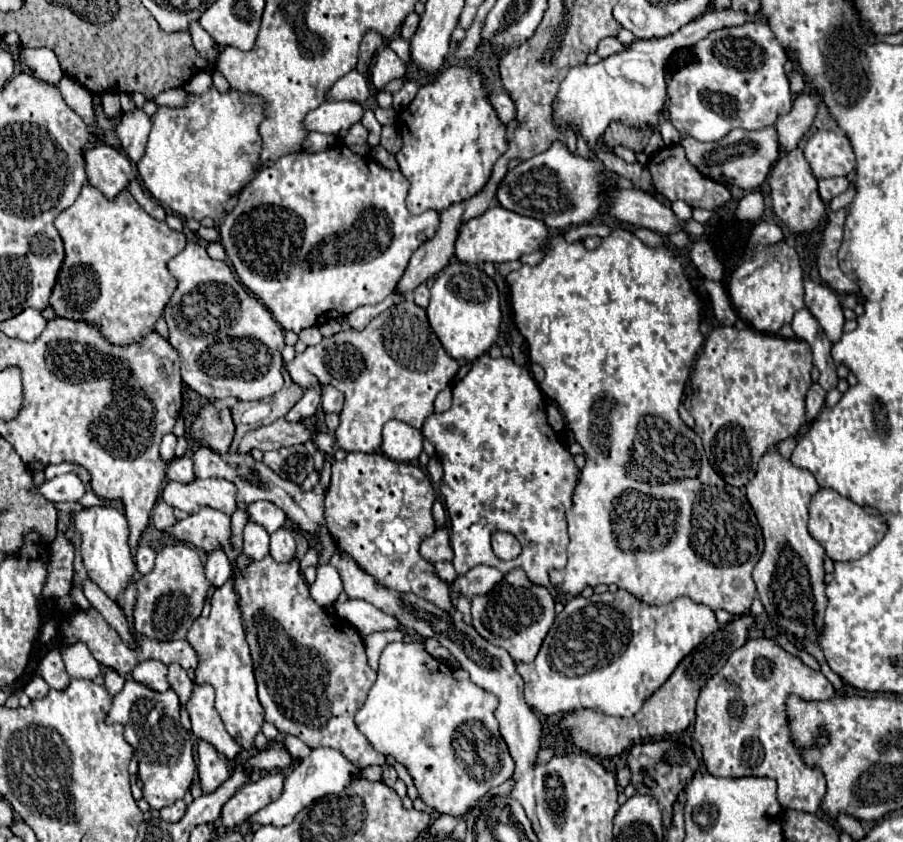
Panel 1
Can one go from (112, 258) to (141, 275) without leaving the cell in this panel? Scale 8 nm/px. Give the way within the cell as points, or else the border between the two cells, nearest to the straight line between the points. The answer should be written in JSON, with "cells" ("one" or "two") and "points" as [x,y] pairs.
{"cells":"one","points":[[123,261]]}

